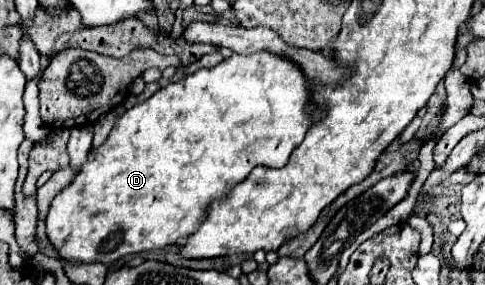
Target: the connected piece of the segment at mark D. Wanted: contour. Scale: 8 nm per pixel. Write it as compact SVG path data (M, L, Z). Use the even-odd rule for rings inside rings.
M233 53L229 59L225 59L223 63L219 63L213 69L199 69L193 75L187 75L185 79L181 79L177 83L169 83L167 87L153 93L147 101L137 103L131 109L127 109L115 121L105 143L89 153L87 161L83 163L81 171L75 175L71 185L67 185L53 199L49 213L47 213L47 219L45 219L45 233L47 233L49 243L59 253L61 259L65 259L73 265L81 265L81 263L113 265L125 255L135 255L135 253L153 251L153 249L161 249L167 245L183 243L187 239L187 235L191 235L195 231L195 227L199 227L199 223L203 221L205 209L211 203L211 199L227 195L227 191L233 187L233 183L241 183L257 165L283 167L289 161L291 151L303 141L307 127L311 125L311 119L313 119L311 115L305 113L307 101L309 101L309 87L307 87L305 75L299 75L299 71L295 71L295 67L291 67L291 63L283 63L283 59L275 59L275 55L239 55L239 53Z

